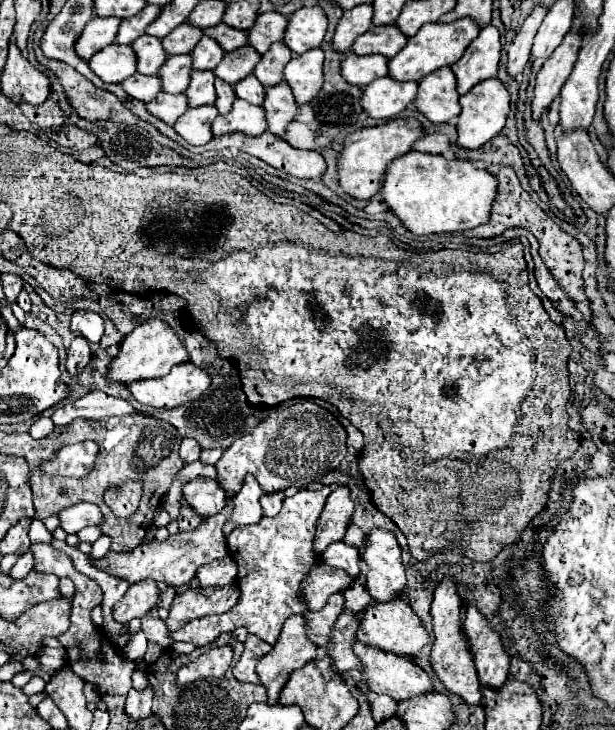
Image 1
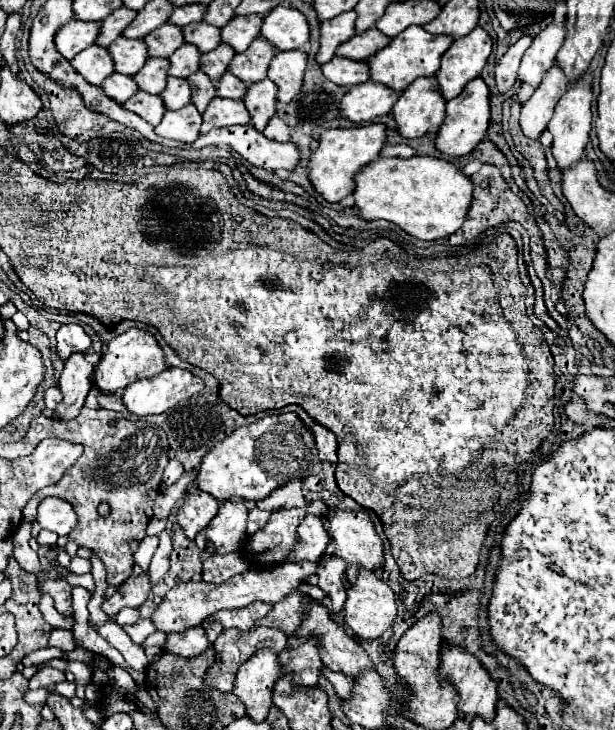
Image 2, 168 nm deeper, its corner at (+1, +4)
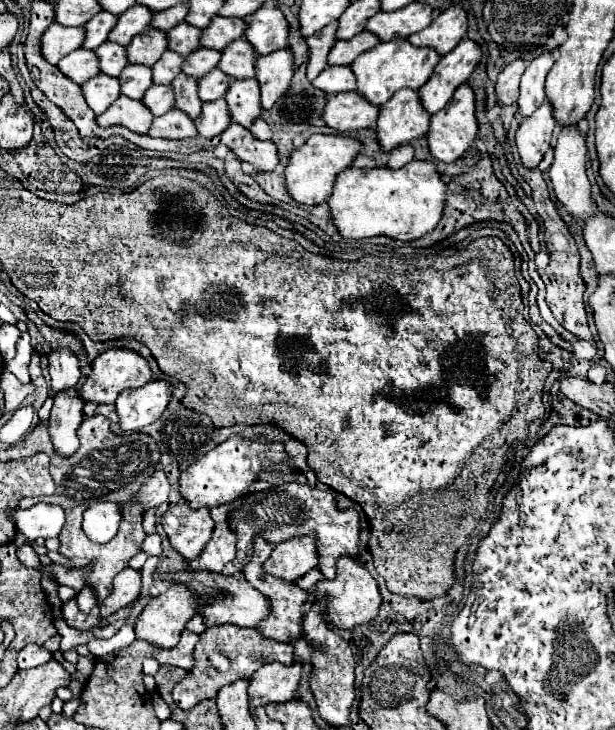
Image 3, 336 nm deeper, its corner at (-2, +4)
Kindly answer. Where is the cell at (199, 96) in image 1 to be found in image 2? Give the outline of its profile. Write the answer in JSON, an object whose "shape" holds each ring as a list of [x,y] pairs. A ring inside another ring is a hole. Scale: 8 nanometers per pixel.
{"shape":[[[168,78],[168,86],[162,92],[162,98],[168,110],[180,110],[192,98],[190,84],[186,82],[186,78]]]}

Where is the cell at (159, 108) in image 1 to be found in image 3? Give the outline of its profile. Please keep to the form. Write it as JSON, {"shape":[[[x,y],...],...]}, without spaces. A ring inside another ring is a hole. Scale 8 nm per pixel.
{"shape":[[[119,96],[101,116],[97,116],[97,124],[103,128],[125,126],[135,134],[145,134],[151,126],[151,120],[153,114],[149,114],[149,108],[145,108],[143,102],[125,96]]]}

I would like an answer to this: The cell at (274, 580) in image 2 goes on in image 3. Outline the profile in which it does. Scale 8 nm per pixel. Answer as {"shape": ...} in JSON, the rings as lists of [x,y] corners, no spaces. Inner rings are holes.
{"shape":[[[183,584],[179,586],[171,586],[167,592],[159,594],[157,598],[151,598],[147,602],[147,606],[143,608],[143,612],[139,614],[137,622],[135,622],[135,634],[141,640],[151,642],[157,648],[173,648],[179,642],[181,630],[185,628],[187,620],[195,614],[199,614],[199,608],[203,608],[209,602],[209,598],[197,596],[193,594],[189,588],[185,588]]]}

